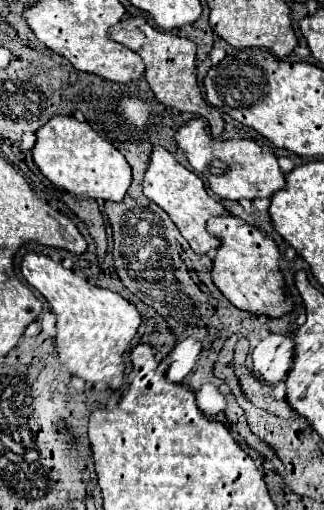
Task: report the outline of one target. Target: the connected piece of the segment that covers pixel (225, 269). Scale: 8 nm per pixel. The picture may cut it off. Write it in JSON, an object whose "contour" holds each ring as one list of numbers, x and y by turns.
{"contour":[[230,214,210,218,208,232,220,240,210,272,212,280,236,308,248,310,252,314,266,314,270,318,284,316,292,310,292,302,284,302,286,298,284,276,280,272,280,250,268,234]]}

